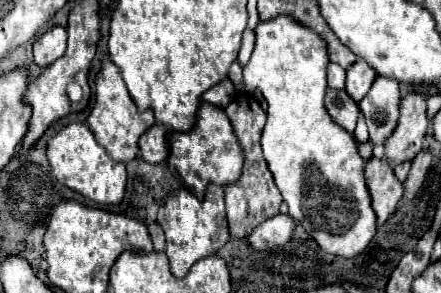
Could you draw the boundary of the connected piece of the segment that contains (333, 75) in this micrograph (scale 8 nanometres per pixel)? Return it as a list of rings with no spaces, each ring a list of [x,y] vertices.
[[[333,62],[327,64],[327,84],[331,88],[343,88],[345,86],[345,70],[339,68],[339,64],[333,64]]]

